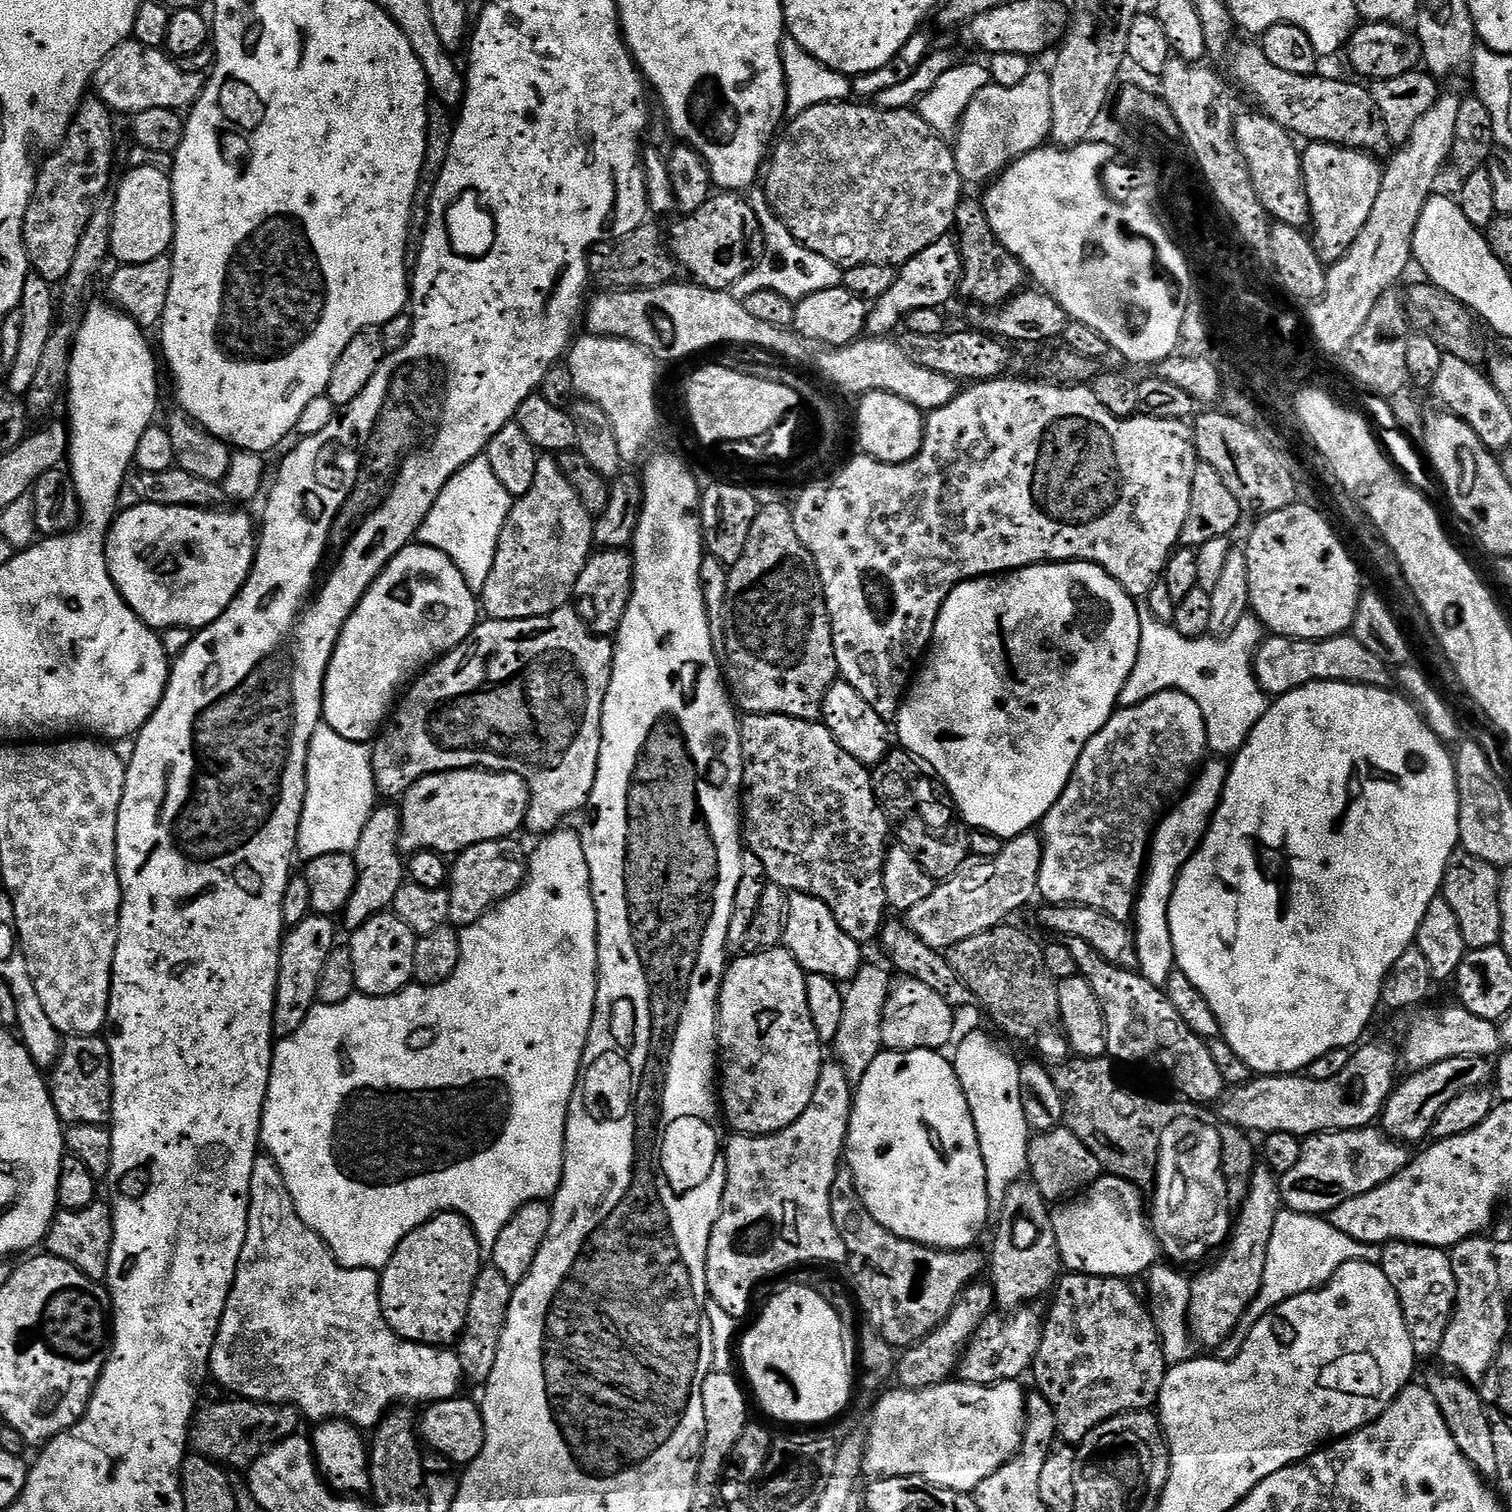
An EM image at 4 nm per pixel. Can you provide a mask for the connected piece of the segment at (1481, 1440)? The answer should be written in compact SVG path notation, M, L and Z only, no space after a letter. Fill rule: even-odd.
M1436 1368L1429 1370L1426 1387L1430 1394L1434 1394L1434 1402L1438 1402L1438 1410L1442 1410L1442 1418L1446 1418L1446 1426L1450 1426L1454 1442L1458 1442L1458 1450L1462 1450L1464 1457L1476 1467L1476 1471L1485 1481L1495 1481L1498 1474L1498 1458L1494 1451L1494 1434L1490 1430L1490 1418L1486 1414L1479 1391L1463 1376Z

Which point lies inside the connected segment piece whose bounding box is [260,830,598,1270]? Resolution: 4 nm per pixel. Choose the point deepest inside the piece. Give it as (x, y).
(382, 1111)

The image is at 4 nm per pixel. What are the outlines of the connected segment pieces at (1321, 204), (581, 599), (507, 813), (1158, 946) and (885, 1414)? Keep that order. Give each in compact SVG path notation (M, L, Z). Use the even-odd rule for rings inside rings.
M1312 142L1303 149L1300 165L1304 171L1304 184L1307 186L1308 202L1312 210L1312 241L1319 259L1325 265L1331 266L1347 254L1370 218L1384 176L1384 168L1376 160L1379 159L1373 153L1346 148L1342 144Z
M605 548L593 551L574 589L574 607L587 626L596 636L615 637L626 612L632 593L632 558L627 551Z
M455 768L453 772L435 772L433 776L424 776L404 793L402 803L399 805L401 853L459 854L478 842L511 837L516 834L512 832L521 831L524 817L528 814L529 799L526 782L518 778L518 774L509 772L489 772L482 768Z
M1209 759L1197 771L1183 795L1160 817L1148 845L1146 871L1134 909L1134 931L1138 950L1138 971L1146 978L1146 982L1150 982L1156 988L1164 988L1170 974L1177 971L1174 938L1170 938L1168 921L1170 898L1174 894L1174 886L1180 872L1204 841L1204 835L1208 833L1208 827L1212 824L1224 793L1228 769L1229 765L1223 759Z
M1014 1380L990 1386L945 1382L932 1388L897 1387L896 1392L885 1391L872 1412L872 1421L866 1427L863 1471L867 1475L869 1472L869 1477L872 1478L917 1476L926 1478L926 1482L934 1486L955 1492L975 1493L976 1487L986 1482L994 1470L998 1470L1020 1451L1024 1437L1026 1395L1025 1389L1020 1389L1020 1386Z

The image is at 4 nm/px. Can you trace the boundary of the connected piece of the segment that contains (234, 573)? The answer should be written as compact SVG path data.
M136 503L133 508L125 507L113 520L112 527L108 530L108 541L104 544L110 578L120 596L153 630L199 630L212 624L228 609L230 602L234 602L234 598L248 581L258 547L257 525L253 524L249 513L244 510L224 512L225 510L207 508Z

